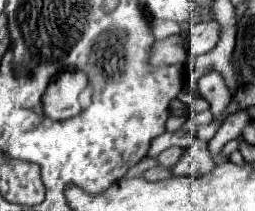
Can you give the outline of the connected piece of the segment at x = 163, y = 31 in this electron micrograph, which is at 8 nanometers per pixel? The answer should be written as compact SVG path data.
M153 23L153 25L151 25L151 33L153 33L155 41L167 39L167 37L171 37L171 35L177 33L177 31L181 31L181 27L177 27L175 23L161 23L161 25Z

